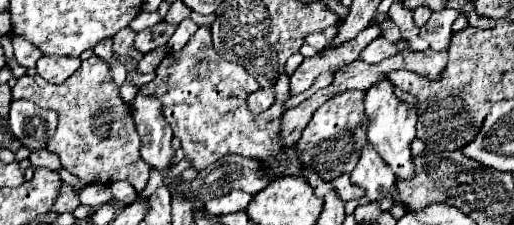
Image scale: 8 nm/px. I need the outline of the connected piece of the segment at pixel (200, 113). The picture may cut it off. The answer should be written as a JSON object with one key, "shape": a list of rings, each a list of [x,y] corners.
{"shape":[[[199,27],[197,33],[189,39],[189,43],[181,51],[169,53],[161,61],[161,65],[157,67],[155,81],[151,81],[149,85],[143,85],[141,93],[155,95],[163,103],[165,117],[167,117],[169,125],[173,127],[173,133],[181,139],[181,147],[185,151],[185,157],[193,161],[193,169],[203,171],[211,163],[215,163],[219,157],[235,153],[235,155],[241,155],[241,157],[257,159],[261,169],[263,169],[261,175],[267,175],[269,181],[275,181],[279,177],[289,177],[289,175],[305,175],[307,169],[303,169],[303,161],[299,161],[297,149],[295,147],[291,147],[291,149],[285,147],[279,139],[281,117],[287,111],[285,101],[291,97],[289,77],[287,75],[279,77],[279,81],[275,83],[275,103],[259,115],[255,115],[247,109],[247,95],[251,95],[257,89],[259,89],[259,83],[255,81],[255,77],[251,77],[243,67],[239,67],[235,63],[227,63],[225,59],[221,59],[215,53],[213,41],[211,41],[211,29],[209,27]]]}

